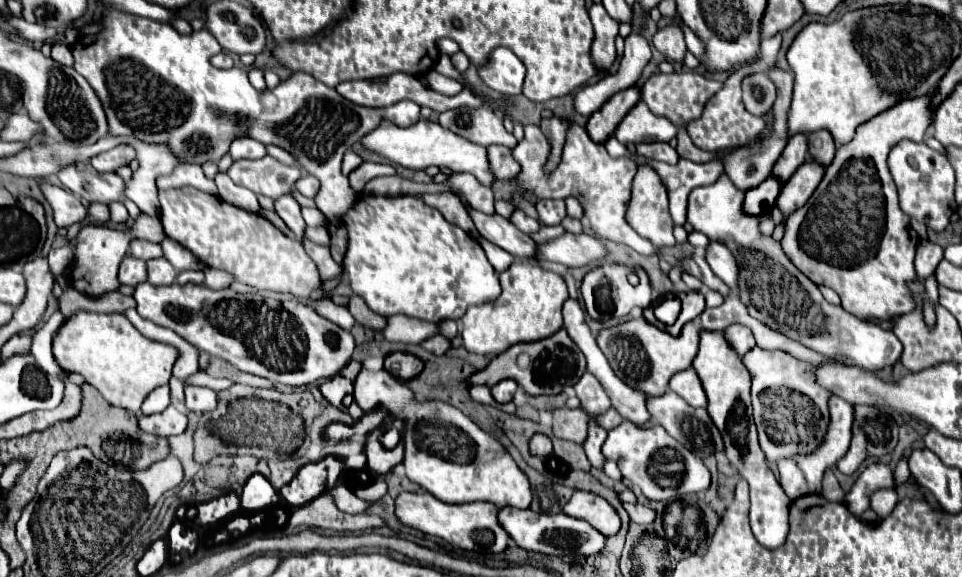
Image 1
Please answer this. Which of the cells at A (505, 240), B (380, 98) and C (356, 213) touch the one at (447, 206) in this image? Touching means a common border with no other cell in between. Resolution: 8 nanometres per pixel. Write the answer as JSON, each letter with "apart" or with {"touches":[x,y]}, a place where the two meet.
{"A":{"touches":[471,219]},"B":"apart","C":{"touches":[445,217]}}

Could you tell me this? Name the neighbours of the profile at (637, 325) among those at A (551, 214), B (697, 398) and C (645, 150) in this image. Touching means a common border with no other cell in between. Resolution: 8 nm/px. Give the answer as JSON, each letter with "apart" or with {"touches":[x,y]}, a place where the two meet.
{"A":"apart","B":{"touches":[676,373]},"C":"apart"}

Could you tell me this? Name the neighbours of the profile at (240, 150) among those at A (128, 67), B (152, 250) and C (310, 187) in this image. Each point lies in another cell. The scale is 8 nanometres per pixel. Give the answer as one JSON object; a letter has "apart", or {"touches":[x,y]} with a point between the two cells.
{"A":{"touches":[250,137]},"B":"apart","C":"apart"}

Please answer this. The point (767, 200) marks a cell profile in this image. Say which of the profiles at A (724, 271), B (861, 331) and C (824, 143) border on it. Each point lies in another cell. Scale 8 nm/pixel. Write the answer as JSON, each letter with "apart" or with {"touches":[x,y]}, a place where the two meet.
{"A":"apart","B":{"touches":[748,212]},"C":"apart"}

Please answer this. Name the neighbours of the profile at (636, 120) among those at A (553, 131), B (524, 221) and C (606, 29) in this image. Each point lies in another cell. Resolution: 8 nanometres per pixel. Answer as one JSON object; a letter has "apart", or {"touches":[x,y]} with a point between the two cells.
{"A":"apart","B":"apart","C":"apart"}

